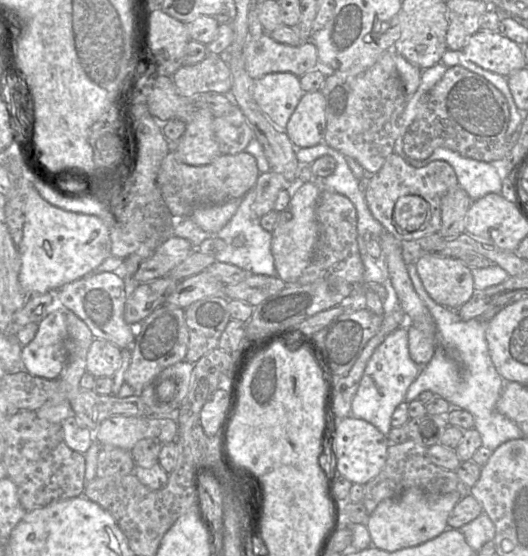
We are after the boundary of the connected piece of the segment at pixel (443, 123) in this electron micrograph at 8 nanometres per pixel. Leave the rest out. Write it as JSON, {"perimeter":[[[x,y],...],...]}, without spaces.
{"perimeter":[[[460,65],[448,67],[443,77],[419,103],[419,112],[404,136],[404,152],[412,159],[425,160],[435,149],[446,148],[466,158],[500,165],[510,152],[510,138],[507,138],[509,121],[508,101],[497,87]]]}

